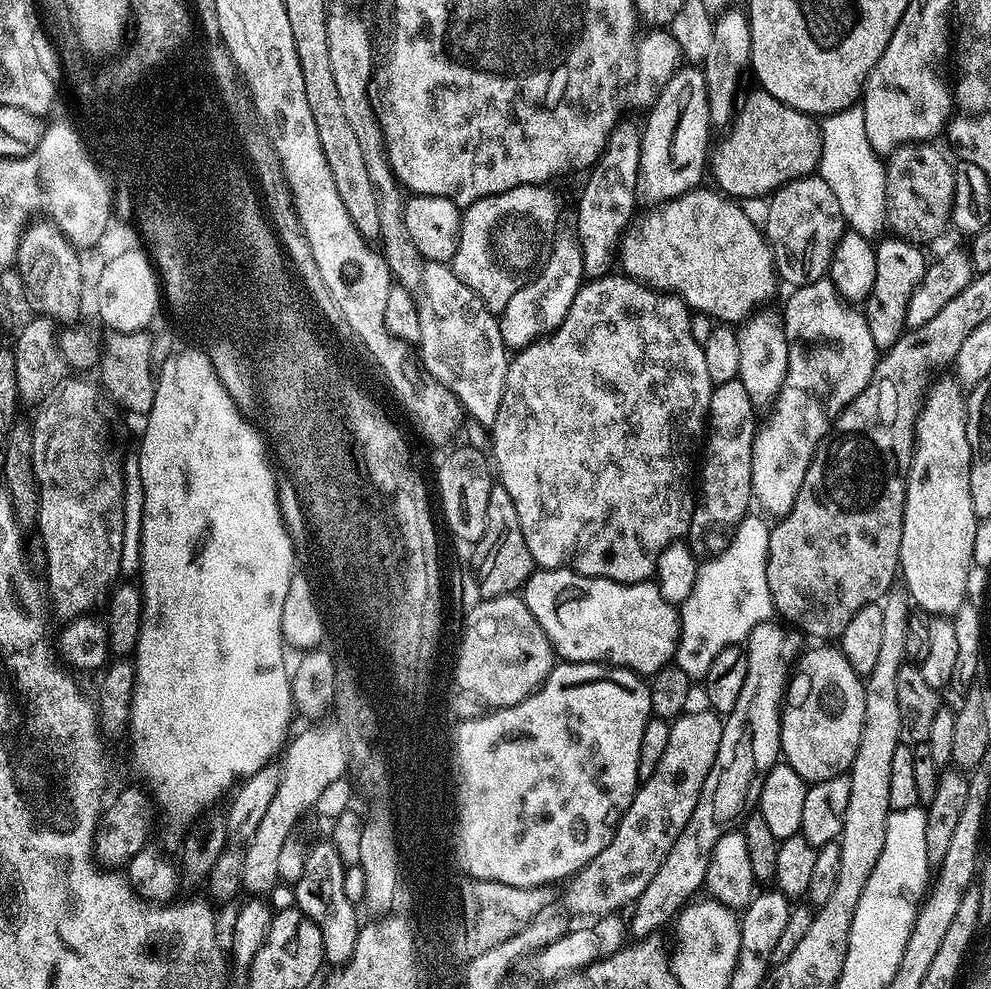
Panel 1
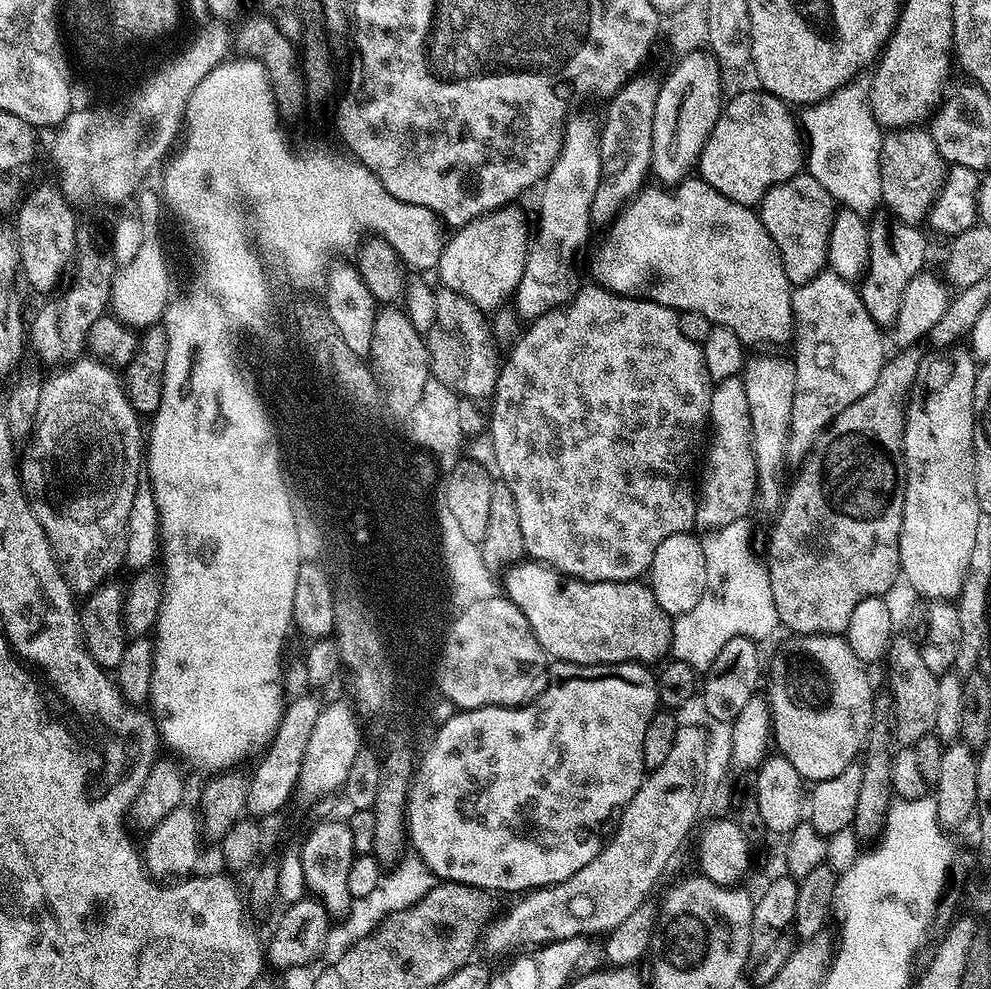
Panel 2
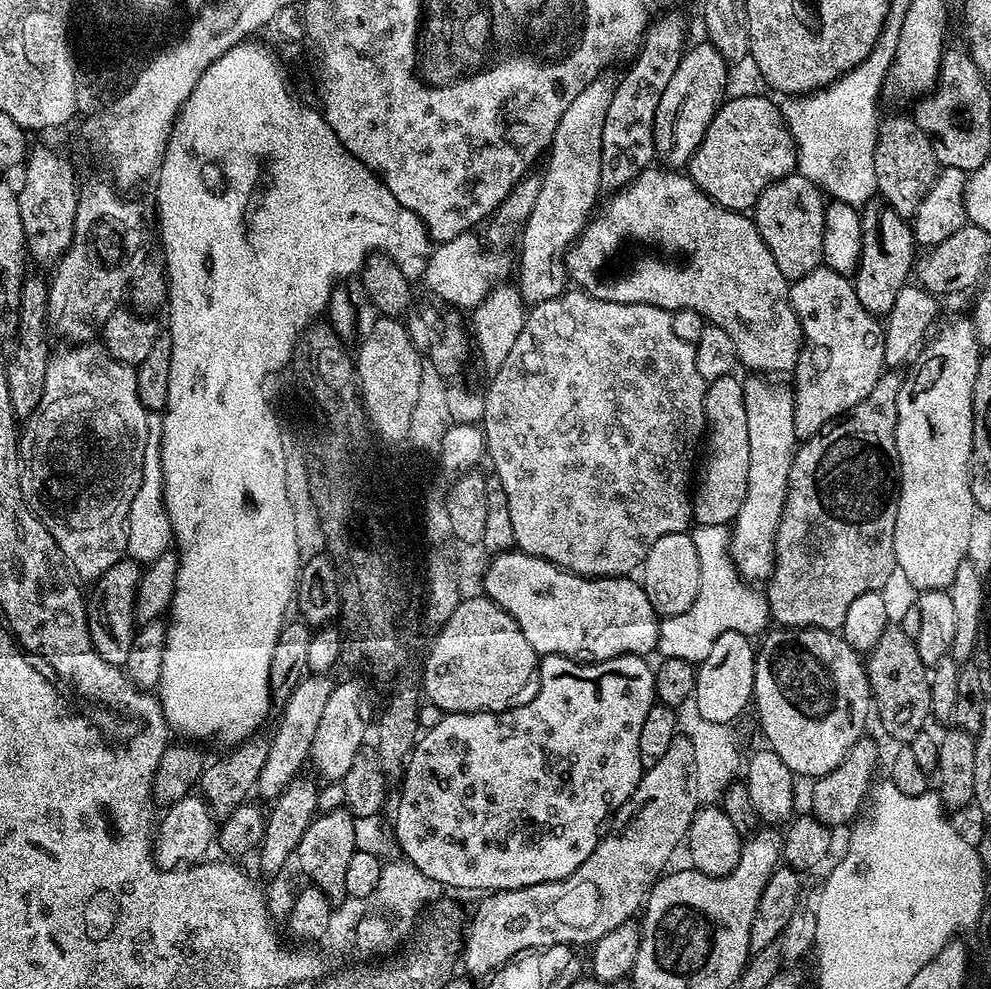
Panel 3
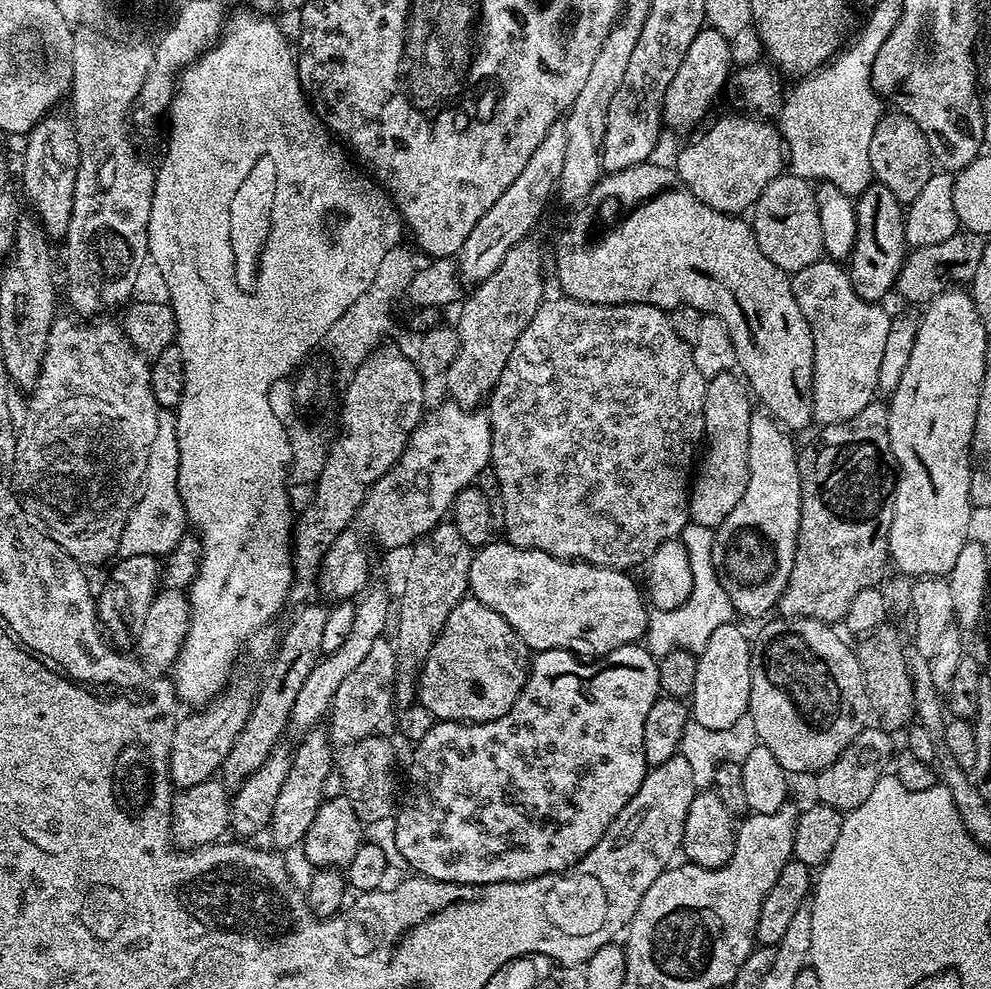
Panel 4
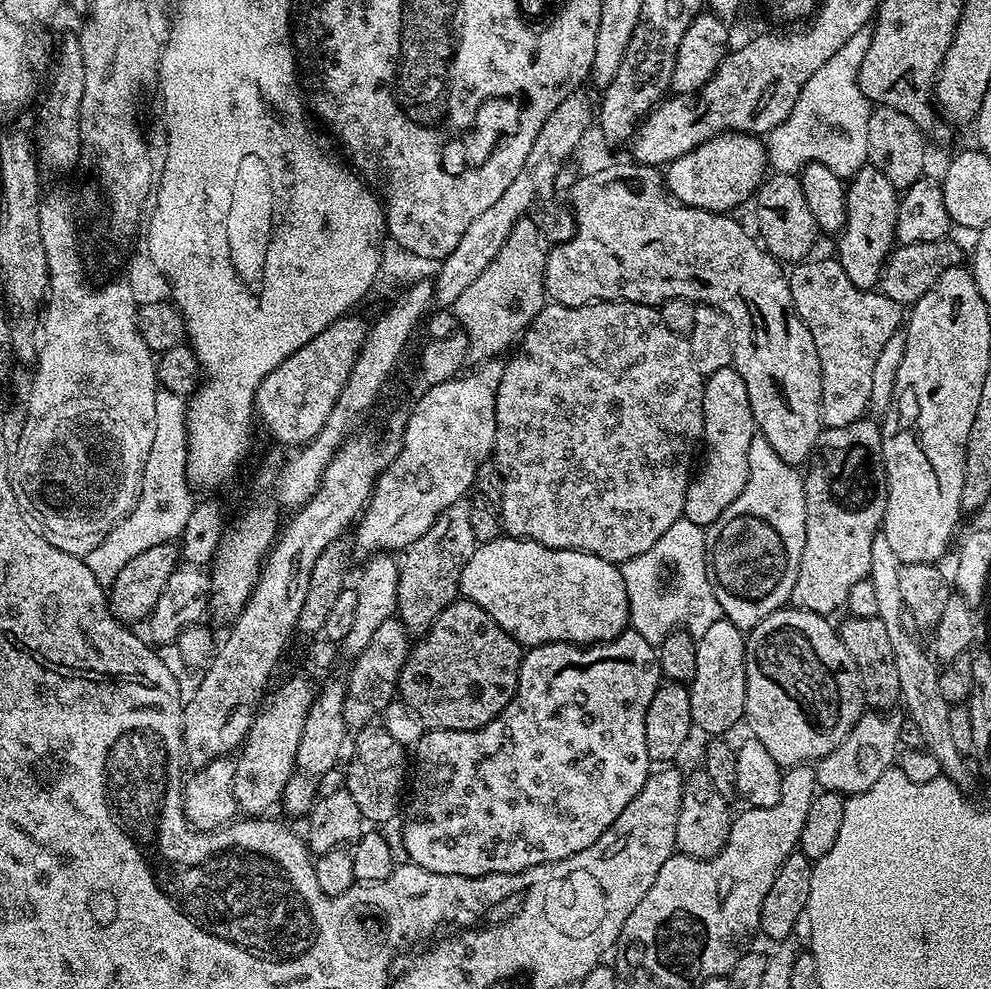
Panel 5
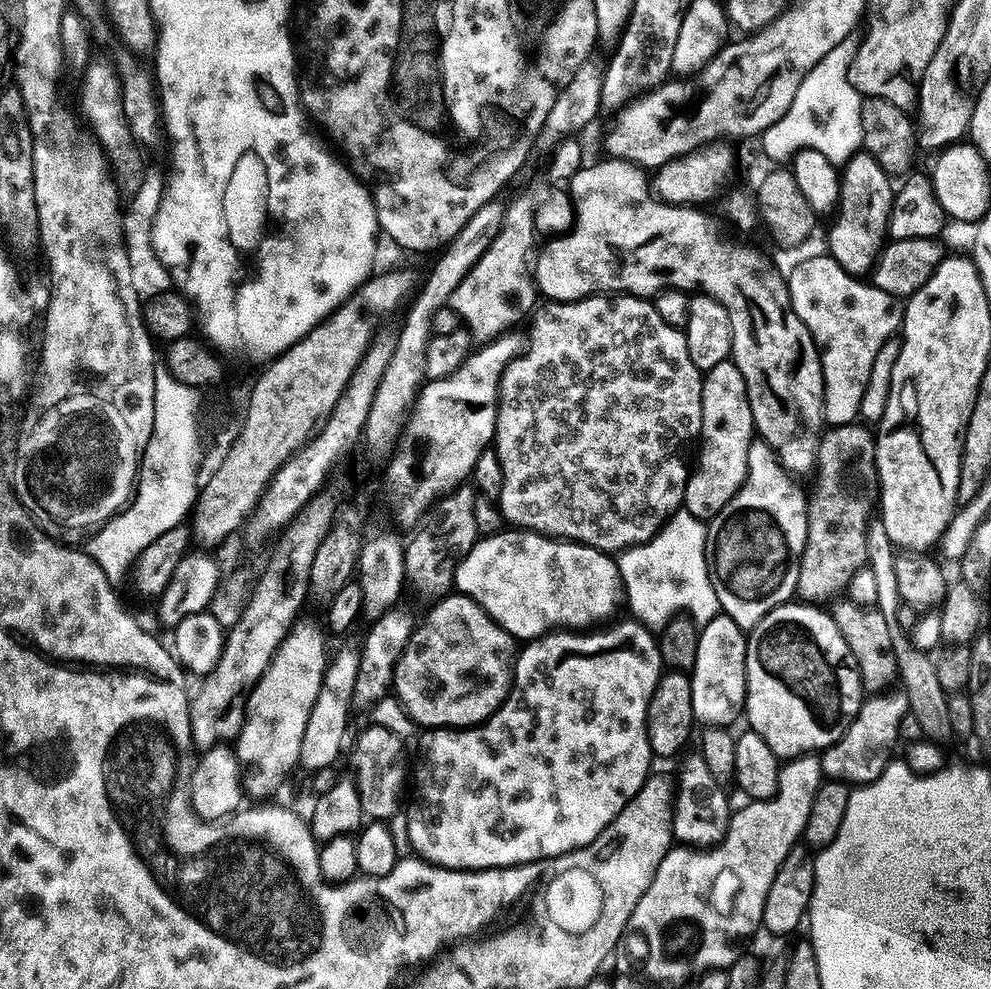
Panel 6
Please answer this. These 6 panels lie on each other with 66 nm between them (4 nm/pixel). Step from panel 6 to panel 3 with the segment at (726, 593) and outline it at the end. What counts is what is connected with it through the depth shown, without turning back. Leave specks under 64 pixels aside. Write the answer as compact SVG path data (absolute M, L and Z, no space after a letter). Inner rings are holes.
M764 374L749 375L743 381L746 398L746 426L750 437L750 482L742 510L730 525L730 555L736 571L745 579L767 581L776 564L776 531L788 500L788 479L798 447L794 426L796 398L791 387Z

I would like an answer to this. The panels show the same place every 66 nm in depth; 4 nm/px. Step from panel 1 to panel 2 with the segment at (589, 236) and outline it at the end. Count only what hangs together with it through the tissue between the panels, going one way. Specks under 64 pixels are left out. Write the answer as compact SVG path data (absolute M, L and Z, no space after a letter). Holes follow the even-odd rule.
M638 74L627 80L621 88L607 101L604 112L604 125L599 125L600 134L600 161L602 174L598 182L598 190L594 190L594 200L590 202L590 218L593 225L608 226L616 219L629 201L635 199L645 187L644 179L649 179L652 167L652 135L654 134L654 106L658 102L661 81L654 80L645 74Z

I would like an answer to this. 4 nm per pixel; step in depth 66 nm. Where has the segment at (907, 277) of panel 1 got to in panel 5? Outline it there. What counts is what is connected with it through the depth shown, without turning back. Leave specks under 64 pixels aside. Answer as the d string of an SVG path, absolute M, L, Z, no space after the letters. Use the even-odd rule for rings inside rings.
M865 166L856 171L846 184L846 222L838 234L835 259L839 260L846 278L854 282L856 288L875 289L884 273L884 263L891 254L896 239L896 219L900 196L898 190L882 174L882 170Z

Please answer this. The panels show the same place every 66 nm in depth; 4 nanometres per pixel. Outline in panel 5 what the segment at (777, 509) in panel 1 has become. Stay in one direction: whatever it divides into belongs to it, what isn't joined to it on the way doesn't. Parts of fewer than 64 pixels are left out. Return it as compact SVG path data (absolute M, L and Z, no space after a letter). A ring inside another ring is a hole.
M829 258L829 260L812 260L805 259L803 262L797 263L796 268L791 270L788 276L790 292L793 294L793 305L796 312L801 316L802 322L810 330L810 334L814 338L814 346L817 347L818 358L821 362L821 418L824 428L837 428L838 426L850 426L850 422L861 419L869 411L868 403L870 402L870 386L874 382L874 366L878 359L878 354L882 354L882 346L886 346L888 339L898 331L902 324L902 316L900 320L901 305L894 303L890 298L886 298L879 291L869 290L866 288L856 288L854 282L850 282L850 278L846 278L846 270L842 270L839 260Z

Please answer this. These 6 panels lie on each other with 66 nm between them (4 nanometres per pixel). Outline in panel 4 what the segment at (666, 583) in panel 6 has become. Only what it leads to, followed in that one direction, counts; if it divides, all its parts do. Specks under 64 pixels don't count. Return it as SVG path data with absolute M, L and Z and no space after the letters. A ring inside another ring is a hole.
M689 522L684 527L682 541L689 552L690 568L693 570L693 592L689 600L684 605L678 606L677 609L649 611L646 647L657 658L670 654L670 650L679 648L699 654L706 646L706 642L710 642L710 634L714 634L714 630L718 630L718 626L733 623L732 603L714 570L713 535L713 529L706 526L698 526Z

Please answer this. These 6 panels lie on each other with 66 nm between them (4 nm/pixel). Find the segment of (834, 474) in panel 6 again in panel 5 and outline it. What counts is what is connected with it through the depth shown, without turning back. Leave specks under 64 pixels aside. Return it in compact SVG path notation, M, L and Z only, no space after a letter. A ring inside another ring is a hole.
M868 419L855 420L850 422L850 426L824 428L817 438L815 451L807 461L808 472L803 473L804 493L808 503L806 542L790 601L791 607L800 608L803 612L831 617L831 612L847 605L850 590L858 582L869 579L874 538L881 535L886 514L888 477L884 475L881 425Z

